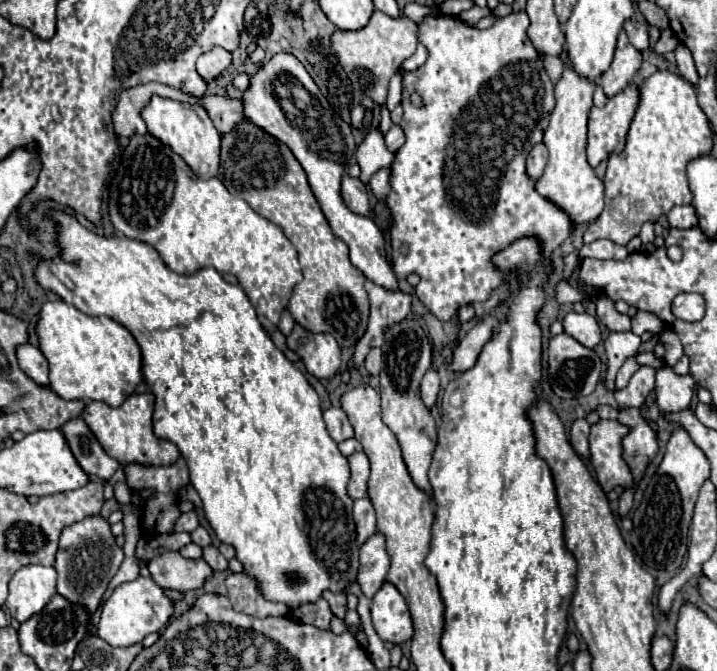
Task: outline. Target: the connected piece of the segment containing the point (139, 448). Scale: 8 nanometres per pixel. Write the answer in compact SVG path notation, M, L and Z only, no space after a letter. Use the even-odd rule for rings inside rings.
M146 392L146 394L128 396L126 402L118 408L112 408L104 402L88 402L86 408L82 410L80 418L88 424L88 428L98 438L98 442L102 444L106 454L116 458L122 466L126 466L130 462L148 464L148 466L174 464L178 458L178 449L172 442L154 436L152 412L154 412L154 396L150 392ZM162 450L164 450L164 460L162 460Z

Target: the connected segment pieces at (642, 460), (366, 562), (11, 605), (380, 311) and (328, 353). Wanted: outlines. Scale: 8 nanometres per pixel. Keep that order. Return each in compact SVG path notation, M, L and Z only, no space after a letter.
M638 408L620 410L618 422L630 426L630 434L624 438L624 460L632 468L634 480L638 482L658 452L658 440L652 428L646 424Z
M374 534L360 548L360 568L358 568L358 584L366 598L372 598L378 588L386 580L386 572L390 568L390 558L384 546L382 534Z
M30 564L18 570L10 580L6 608L18 622L38 614L56 594L56 570L52 566Z
M366 280L364 284L368 298L370 298L370 320L366 334L358 340L356 352L354 352L354 364L362 366L364 356L372 346L384 344L384 334L394 324L402 322L410 312L410 296L404 292L388 292L382 286L376 286L374 282Z
M294 324L292 332L286 336L286 346L298 354L308 374L316 378L330 378L340 368L340 346L332 334L314 334Z

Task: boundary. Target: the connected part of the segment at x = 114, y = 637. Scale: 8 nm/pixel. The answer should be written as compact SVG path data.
M138 576L132 582L124 582L116 586L110 598L104 602L98 622L98 636L106 640L110 646L132 646L134 642L142 642L144 636L152 632L160 632L168 624L172 614L174 608L172 602L166 598L164 590L156 586L152 578Z

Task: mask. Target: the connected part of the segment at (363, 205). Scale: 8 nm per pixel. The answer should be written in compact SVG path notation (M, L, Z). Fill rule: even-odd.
M348 174L342 176L342 186L340 186L340 194L344 204L360 216L368 216L370 214L370 204L368 204L368 194L366 194L366 186L358 180L358 178L350 178Z

